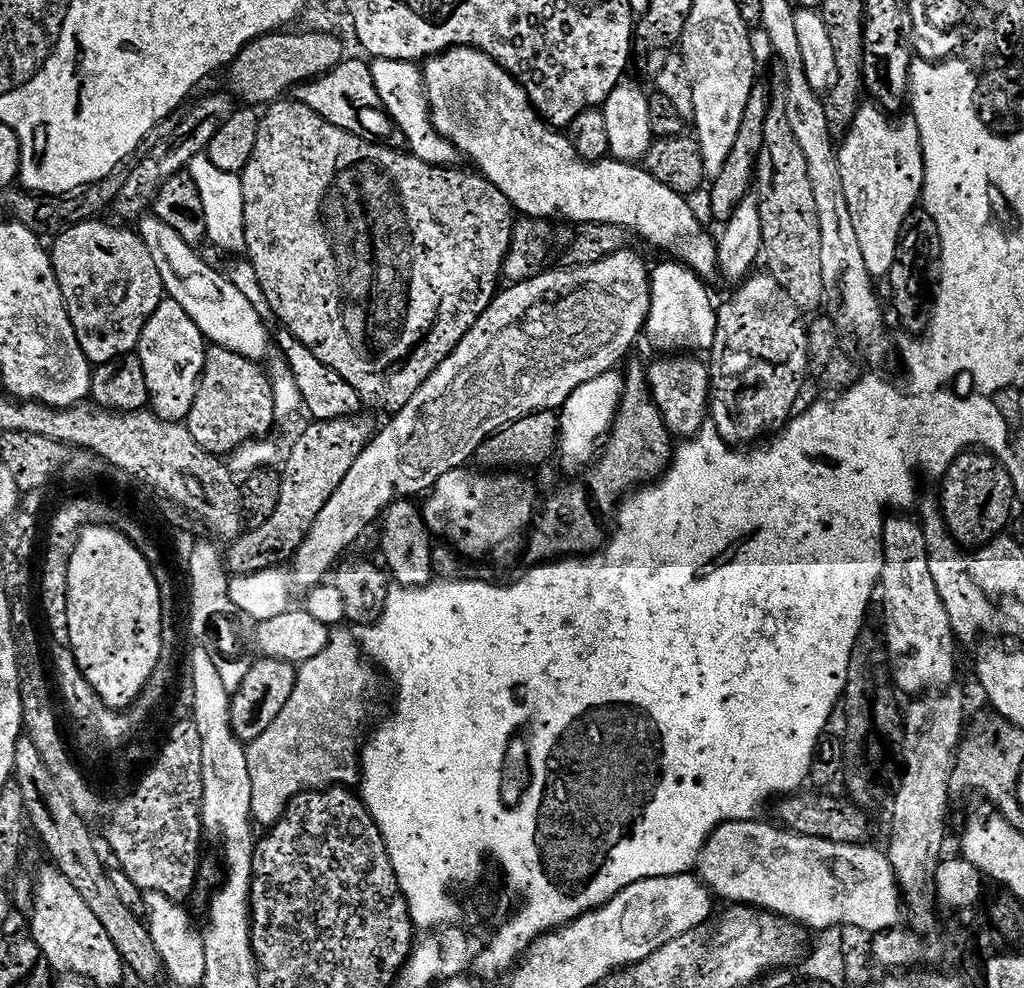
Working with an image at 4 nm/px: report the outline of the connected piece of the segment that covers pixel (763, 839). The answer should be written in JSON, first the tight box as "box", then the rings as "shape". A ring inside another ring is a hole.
{"box":[698,819,902,934],"shape":[[[763,819],[755,820],[731,820],[722,826],[718,826],[709,834],[708,840],[704,844],[704,849],[700,852],[698,861],[698,876],[713,897],[729,900],[732,906],[751,906],[757,910],[763,910],[768,914],[775,914],[784,917],[786,920],[793,922],[802,922],[803,927],[808,930],[818,928],[825,930],[830,927],[841,927],[850,930],[857,928],[860,932],[876,932],[883,934],[893,931],[896,924],[902,920],[902,899],[899,882],[896,880],[895,872],[888,861],[887,851],[876,848],[868,848],[867,843],[860,844],[843,844],[842,842],[824,841],[822,838],[806,837],[796,835],[794,832],[787,831],[783,827],[775,826],[773,823],[763,824]]]}

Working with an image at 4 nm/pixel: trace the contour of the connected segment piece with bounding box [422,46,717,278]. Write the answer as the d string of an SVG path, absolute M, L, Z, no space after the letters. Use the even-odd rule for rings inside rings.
M459 46L448 49L427 59L422 66L422 75L435 131L459 155L461 153L468 158L479 175L498 186L519 215L527 219L551 220L561 216L564 220L573 220L576 226L613 224L669 252L669 257L687 265L701 278L708 278L711 272L717 271L716 240L704 233L695 210L684 201L687 199L681 193L670 190L670 186L662 186L658 178L635 163L611 158L605 158L599 163L588 163L578 157L573 141L565 133L547 125L529 102L524 88L484 52Z

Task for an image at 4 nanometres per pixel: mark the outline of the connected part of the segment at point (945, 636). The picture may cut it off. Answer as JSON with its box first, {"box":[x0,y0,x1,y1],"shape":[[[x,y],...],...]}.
{"box":[878,514,958,698],"shape":[[[892,514],[884,521],[884,565],[878,588],[881,593],[884,591],[884,644],[888,647],[895,691],[916,698],[949,687],[947,684],[956,676],[958,644],[930,574],[922,530],[915,519],[907,520],[904,516],[907,515]]]}

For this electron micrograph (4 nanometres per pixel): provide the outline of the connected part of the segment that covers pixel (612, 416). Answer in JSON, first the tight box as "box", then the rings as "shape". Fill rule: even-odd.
{"box":[558,370,623,472],"shape":[[[613,370],[586,382],[586,386],[578,386],[578,390],[574,390],[570,398],[566,398],[564,407],[558,412],[558,452],[560,448],[560,464],[566,471],[576,472],[579,468],[584,470],[593,463],[598,445],[612,430],[623,397],[623,375]]]}

